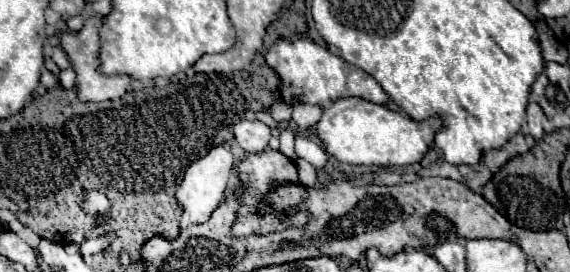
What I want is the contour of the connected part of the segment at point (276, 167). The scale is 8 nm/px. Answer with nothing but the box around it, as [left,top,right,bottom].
[232,149,310,237]

